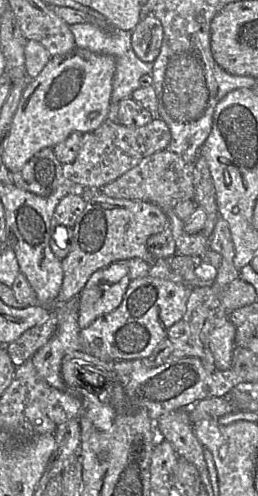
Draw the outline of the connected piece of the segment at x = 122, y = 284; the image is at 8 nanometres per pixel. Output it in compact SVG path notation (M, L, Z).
M120 260L95 271L79 294L80 329L115 310L130 283L128 260Z

